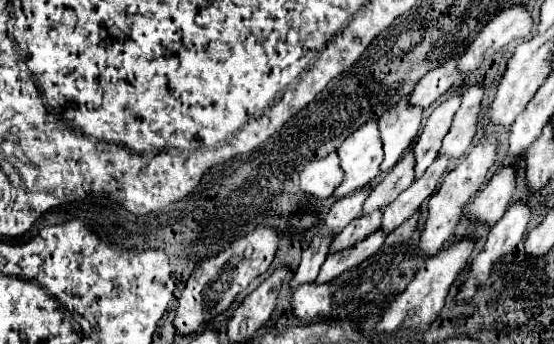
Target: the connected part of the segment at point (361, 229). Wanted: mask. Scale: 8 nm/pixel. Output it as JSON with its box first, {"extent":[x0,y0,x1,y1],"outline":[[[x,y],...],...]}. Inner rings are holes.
{"extent":[329,211,381,253],"outline":[[[373,211],[367,217],[357,217],[347,225],[331,243],[329,253],[337,253],[339,249],[351,249],[353,245],[361,243],[369,233],[375,233],[381,227],[381,211]]]}

